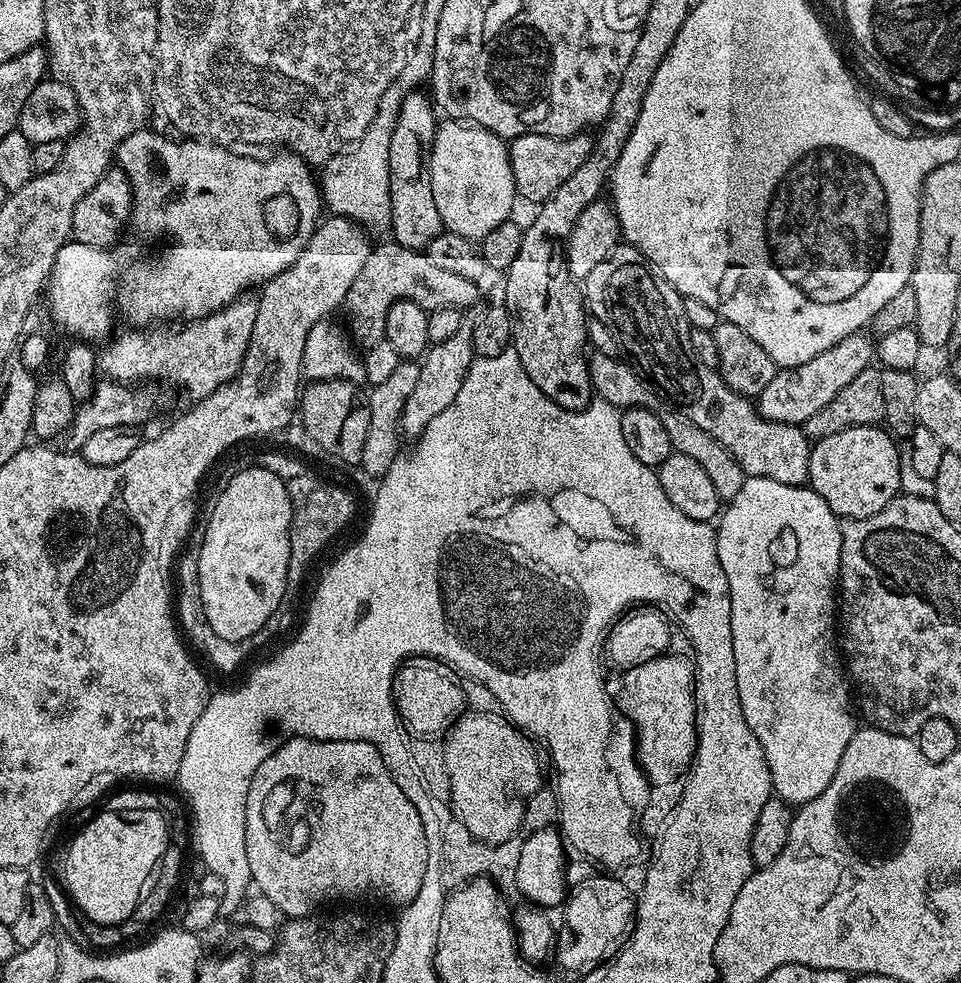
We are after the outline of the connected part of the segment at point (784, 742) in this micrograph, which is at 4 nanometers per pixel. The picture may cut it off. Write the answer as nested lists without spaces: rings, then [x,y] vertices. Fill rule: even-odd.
[[[750,476],[745,479],[742,490],[727,501],[726,507],[718,517],[716,528],[716,545],[718,546],[718,562],[722,570],[726,570],[726,582],[730,586],[730,634],[734,638],[734,671],[738,673],[738,702],[742,702],[742,714],[746,714],[746,722],[750,730],[754,730],[754,738],[762,742],[762,750],[766,754],[766,762],[772,775],[772,790],[779,799],[793,806],[799,806],[818,798],[826,786],[830,786],[830,778],[834,778],[834,770],[838,770],[838,762],[842,762],[842,753],[846,745],[856,733],[858,721],[852,717],[854,712],[854,696],[850,691],[850,680],[842,663],[842,652],[838,647],[838,596],[834,589],[840,575],[840,555],[842,554],[841,521],[832,513],[830,506],[810,486],[795,488],[782,482],[774,482],[770,478]]]

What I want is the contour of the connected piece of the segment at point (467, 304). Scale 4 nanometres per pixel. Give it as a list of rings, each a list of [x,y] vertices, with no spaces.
[[[395,242],[376,244],[366,258],[358,278],[354,278],[342,305],[342,313],[348,319],[346,328],[361,349],[367,350],[384,339],[386,314],[390,306],[399,300],[409,300],[429,312],[443,308],[469,310],[480,300],[481,285],[470,278],[461,278],[443,266],[434,266],[427,251],[407,248]]]

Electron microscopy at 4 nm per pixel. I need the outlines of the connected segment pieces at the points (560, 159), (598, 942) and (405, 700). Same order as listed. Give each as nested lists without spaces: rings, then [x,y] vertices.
[[[522,134],[513,136],[510,140],[508,153],[510,154],[510,166],[514,170],[514,182],[516,183],[516,195],[528,200],[533,200],[533,205],[539,206],[586,162],[586,158],[592,152],[593,137],[588,134],[579,136],[547,136],[546,134]]]
[[[612,880],[608,884],[608,916],[604,916],[604,904],[600,901],[600,892],[596,888],[588,888],[585,892],[576,892],[567,897],[566,908],[576,912],[578,919],[569,922],[568,926],[573,931],[569,940],[561,939],[555,945],[554,956],[562,958],[591,958],[599,954],[611,961],[619,954],[620,949],[628,942],[628,937],[634,927],[636,919],[636,906],[638,900],[620,880]]]
[[[435,656],[408,657],[396,669],[396,675],[392,678],[392,698],[396,702],[396,712],[400,716],[401,724],[413,737],[439,737],[447,733],[456,724],[456,719],[466,711],[463,683],[465,681],[461,673],[451,664],[437,660]]]

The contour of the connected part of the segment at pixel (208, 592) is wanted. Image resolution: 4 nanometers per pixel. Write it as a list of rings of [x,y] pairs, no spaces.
[[[249,466],[236,472],[220,492],[208,525],[202,528],[204,541],[198,554],[198,582],[201,583],[202,606],[215,634],[230,642],[250,638],[272,617],[287,590],[287,563],[290,562],[292,507],[285,477],[265,468]]]

